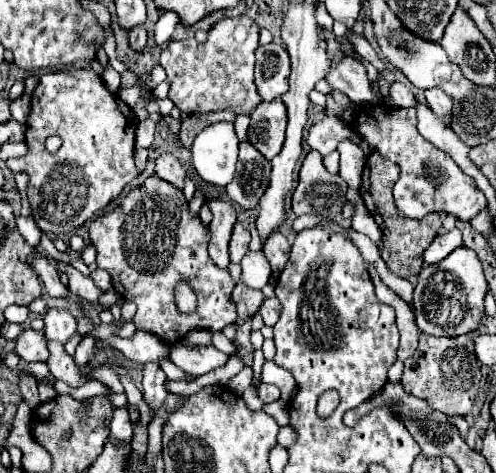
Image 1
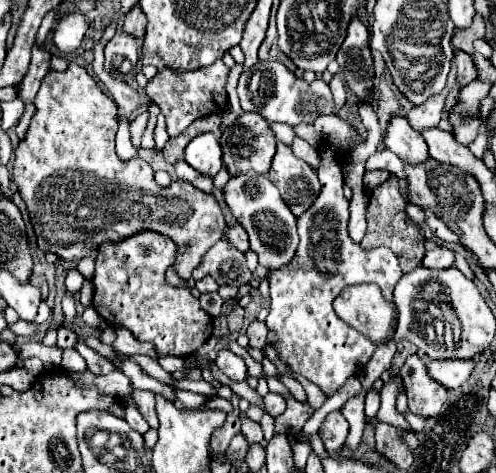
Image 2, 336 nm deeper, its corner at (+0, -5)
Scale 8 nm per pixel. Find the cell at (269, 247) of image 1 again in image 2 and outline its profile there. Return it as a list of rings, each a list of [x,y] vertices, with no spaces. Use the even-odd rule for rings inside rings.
[[[234,224],[234,226],[228,226],[226,232],[224,232],[226,240],[236,246],[240,252],[248,252],[248,236],[246,236],[246,230],[242,230],[240,224]]]

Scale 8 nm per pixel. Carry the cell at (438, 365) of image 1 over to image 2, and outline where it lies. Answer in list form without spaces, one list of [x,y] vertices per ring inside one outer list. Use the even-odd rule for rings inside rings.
[[[412,354],[400,368],[400,376],[408,394],[408,410],[416,416],[428,418],[436,416],[442,410],[448,390],[426,374],[424,364],[426,362],[418,354]]]

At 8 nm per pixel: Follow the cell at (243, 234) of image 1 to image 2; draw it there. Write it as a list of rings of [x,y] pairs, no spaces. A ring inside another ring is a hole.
[[[222,238],[202,256],[202,262],[192,272],[194,280],[202,280],[204,276],[212,276],[220,286],[242,286],[250,282],[252,272],[246,268],[244,254]]]

